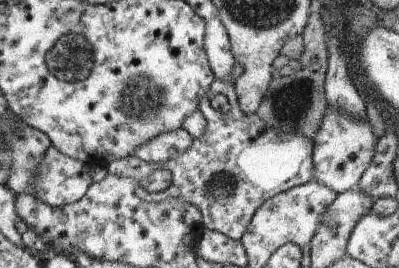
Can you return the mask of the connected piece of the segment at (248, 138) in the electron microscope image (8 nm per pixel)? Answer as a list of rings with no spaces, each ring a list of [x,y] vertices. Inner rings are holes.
[[[216,79],[209,94],[201,100],[201,112],[207,118],[207,130],[201,138],[194,138],[193,146],[167,162],[143,162],[135,155],[111,161],[108,174],[139,180],[148,172],[163,168],[171,171],[171,184],[157,192],[147,192],[137,186],[137,196],[143,202],[163,202],[165,196],[180,195],[183,200],[195,204],[203,214],[205,229],[219,231],[225,236],[241,241],[257,210],[270,198],[293,187],[313,181],[315,176],[314,138],[301,132],[279,134],[267,128],[267,122],[258,113],[244,114],[236,84]]]

